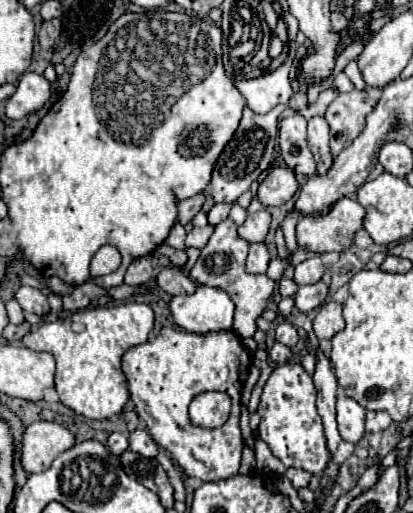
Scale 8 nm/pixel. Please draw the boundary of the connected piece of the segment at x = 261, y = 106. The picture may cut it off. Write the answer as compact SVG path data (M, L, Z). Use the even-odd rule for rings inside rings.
M289 42L289 53L286 61L276 70L264 73L255 79L234 81L236 89L244 95L248 107L254 113L268 113L278 103L288 103L293 95L290 87L289 72L296 56L296 44ZM266 75L266 76L264 76Z

